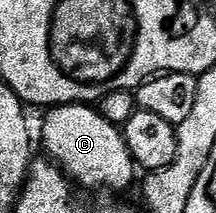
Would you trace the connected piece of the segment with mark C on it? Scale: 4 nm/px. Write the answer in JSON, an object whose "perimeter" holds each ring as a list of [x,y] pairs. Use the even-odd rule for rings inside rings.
{"perimeter":[[[89,103],[59,104],[45,113],[46,121],[42,124],[42,144],[46,147],[45,155],[57,164],[75,185],[83,184],[86,188],[98,188],[101,184],[111,184],[116,191],[122,192],[134,180],[136,165],[126,145],[126,137],[119,125],[108,122],[97,107]]]}

